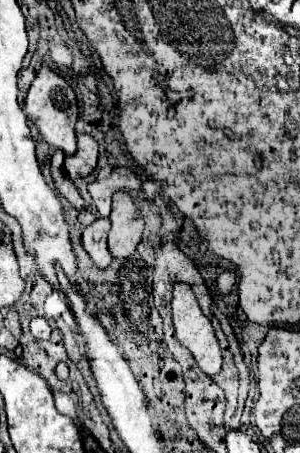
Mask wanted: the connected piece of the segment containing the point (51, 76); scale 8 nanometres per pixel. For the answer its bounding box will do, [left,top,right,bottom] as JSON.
[25,64,79,154]

